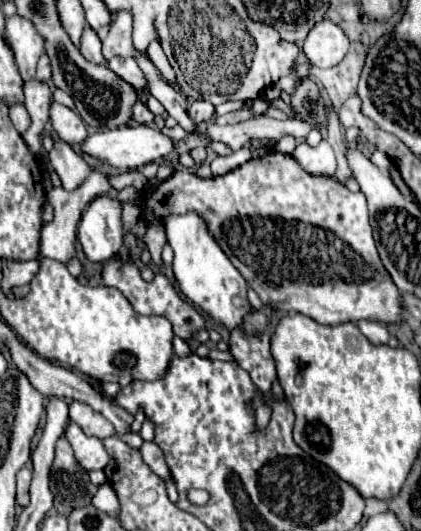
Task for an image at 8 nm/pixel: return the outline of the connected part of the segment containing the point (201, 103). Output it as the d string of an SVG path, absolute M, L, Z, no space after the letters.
M195 100L189 106L189 114L191 114L191 118L197 124L207 124L207 122L213 120L215 110L213 110L213 104L211 102L207 102L207 100Z

